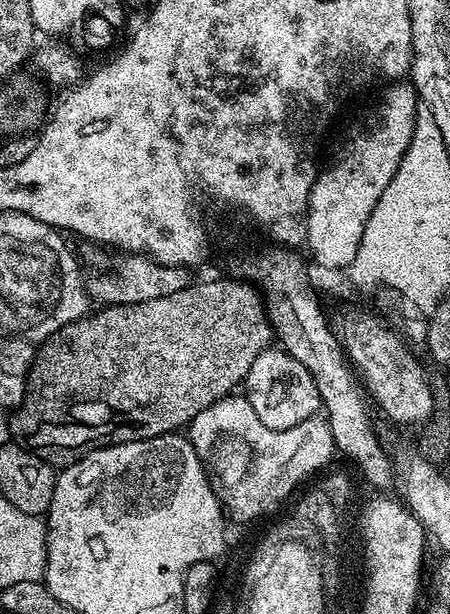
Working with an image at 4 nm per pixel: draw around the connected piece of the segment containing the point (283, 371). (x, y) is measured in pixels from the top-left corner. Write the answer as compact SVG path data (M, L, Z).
M269 348L261 352L258 360L254 360L254 364L250 364L250 372L242 386L243 389L248 389L246 397L250 408L254 408L258 420L262 420L262 424L266 424L266 428L271 430L294 428L307 418L317 417L318 411L321 409L318 388L310 376L310 372L306 372L306 368L302 368L302 364L298 364L298 360L294 360L294 356L290 356L283 348Z

